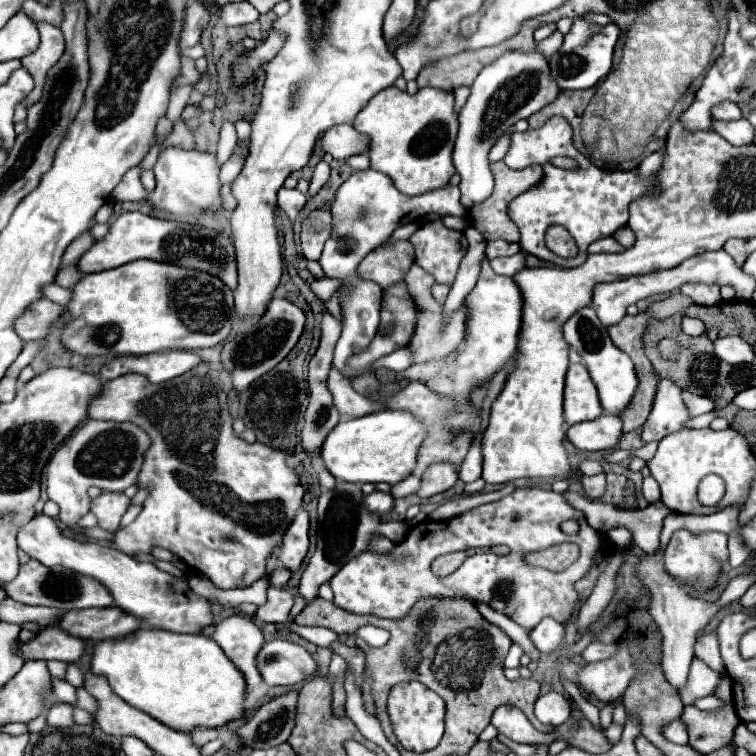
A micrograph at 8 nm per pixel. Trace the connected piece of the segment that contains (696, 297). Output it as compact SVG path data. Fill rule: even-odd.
M683 284L681 292L689 296L695 304L717 304L722 301L720 287L709 284Z

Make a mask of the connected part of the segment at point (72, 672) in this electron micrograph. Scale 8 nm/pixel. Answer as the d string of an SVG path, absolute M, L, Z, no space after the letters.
M69 664L65 680L67 680L69 684L73 684L75 688L83 688L83 686L85 686L85 676L83 676L83 672L81 672L81 670L77 670L73 664Z

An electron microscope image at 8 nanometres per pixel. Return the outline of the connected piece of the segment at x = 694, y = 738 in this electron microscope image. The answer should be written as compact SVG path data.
M725 672L719 674L719 684L713 696L723 700L721 708L711 712L686 713L686 706L684 706L681 716L689 734L689 746L701 754L709 754L715 748L721 748L723 744L731 742L733 730L739 724L739 718L735 716L733 710L731 678Z

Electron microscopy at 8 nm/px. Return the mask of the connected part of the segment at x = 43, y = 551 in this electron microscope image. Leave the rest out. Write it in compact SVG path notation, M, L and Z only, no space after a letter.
M41 514L19 530L17 544L19 549L25 550L31 558L39 560L41 564L47 566L59 564L65 568L73 568L73 572L83 572L87 576L97 578L115 596L117 608L139 618L147 626L171 632L197 634L213 624L213 614L207 598L195 594L185 578L177 578L169 572L163 572L155 568L151 562L139 562L137 558L113 550L111 546L101 546L97 542L87 542L87 540L75 540L63 534L65 532L59 530L53 518Z

